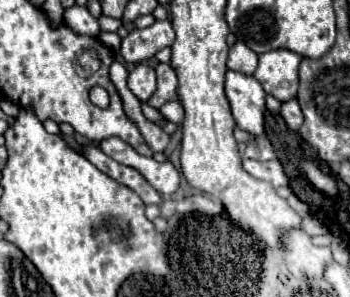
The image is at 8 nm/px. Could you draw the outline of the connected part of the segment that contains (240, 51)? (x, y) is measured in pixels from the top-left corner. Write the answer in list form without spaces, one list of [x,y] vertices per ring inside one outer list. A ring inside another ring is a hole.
[[[237,42],[237,44],[229,50],[227,68],[251,76],[251,74],[255,72],[255,68],[257,68],[257,54],[255,54],[253,50],[249,50],[243,42]]]

